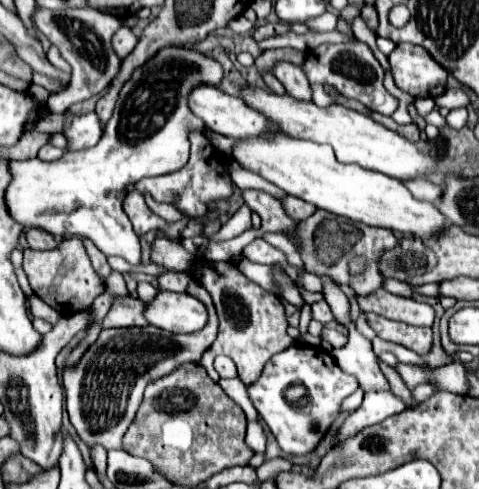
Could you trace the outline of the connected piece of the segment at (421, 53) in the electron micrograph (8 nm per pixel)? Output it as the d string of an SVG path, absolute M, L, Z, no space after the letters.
M400 43L388 55L396 85L414 97L438 97L446 91L448 71L436 63L424 47Z

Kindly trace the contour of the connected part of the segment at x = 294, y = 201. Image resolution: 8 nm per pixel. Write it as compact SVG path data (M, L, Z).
M292 195L282 197L282 199L280 199L280 203L282 203L284 211L286 211L292 219L306 219L308 215L312 215L312 213L316 211L316 207L314 207L314 205L306 203L306 201L298 199L298 197L292 197Z

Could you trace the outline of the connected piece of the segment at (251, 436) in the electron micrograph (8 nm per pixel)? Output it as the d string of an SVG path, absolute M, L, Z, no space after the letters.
M256 421L248 423L248 433L246 433L246 443L252 447L254 453L262 453L266 449L266 433L262 425Z

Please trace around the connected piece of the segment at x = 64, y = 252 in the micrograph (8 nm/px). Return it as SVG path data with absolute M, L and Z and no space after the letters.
M72 237L60 241L60 245L50 251L24 251L22 267L32 291L64 317L90 307L95 298L105 291L99 276L90 265L90 259L86 255L80 255L80 247L84 247L82 239Z

